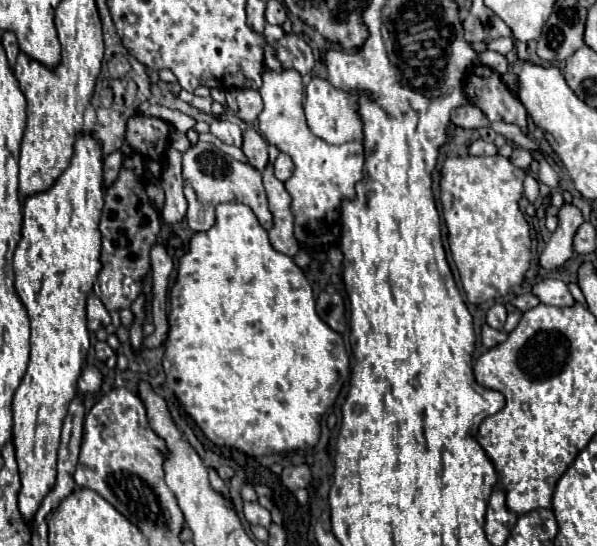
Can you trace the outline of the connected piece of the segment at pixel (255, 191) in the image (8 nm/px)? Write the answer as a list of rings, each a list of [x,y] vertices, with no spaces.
[[[197,141],[193,147],[183,153],[183,185],[185,185],[185,199],[189,203],[187,209],[187,223],[193,231],[205,231],[215,223],[215,207],[219,203],[233,203],[239,201],[243,205],[249,205],[253,213],[257,215],[259,223],[265,229],[271,229],[271,213],[267,209],[267,195],[261,183],[261,173],[255,171],[249,163],[235,161],[233,157],[225,155],[211,143]]]

